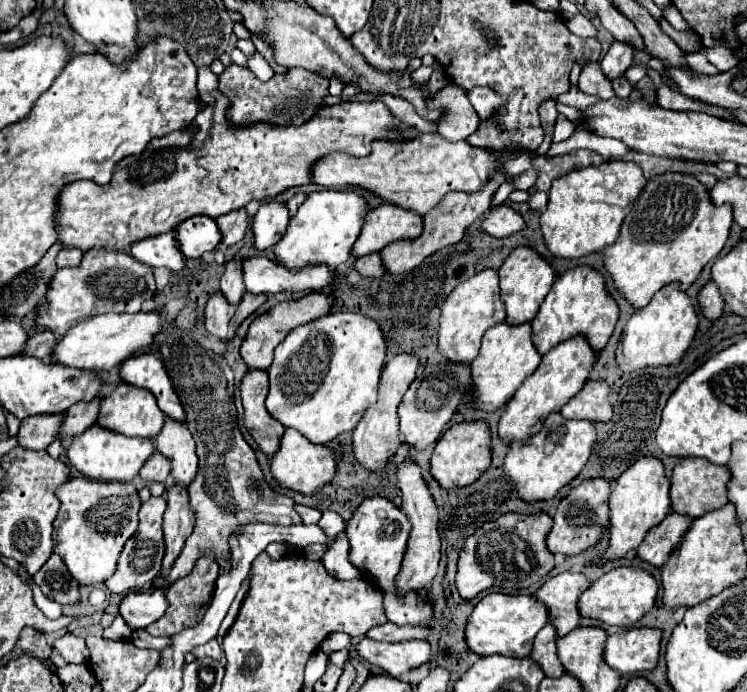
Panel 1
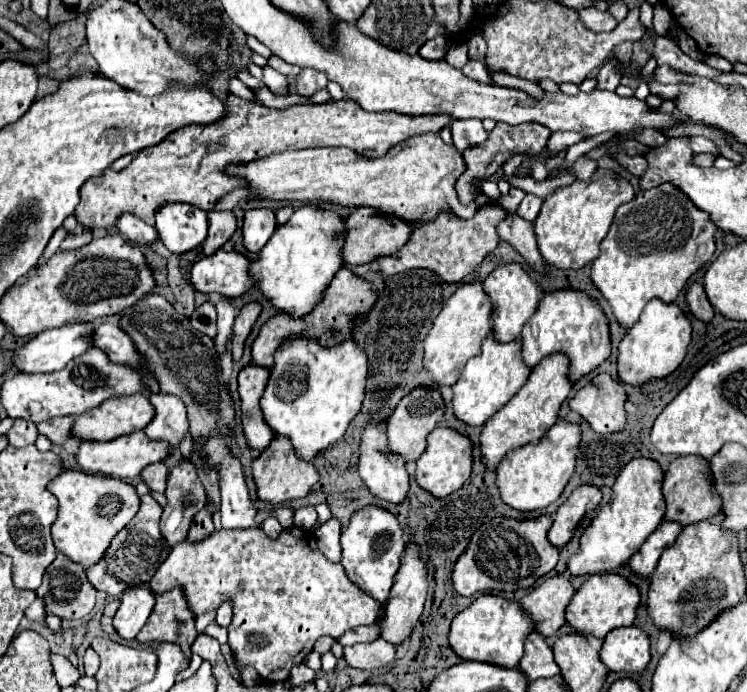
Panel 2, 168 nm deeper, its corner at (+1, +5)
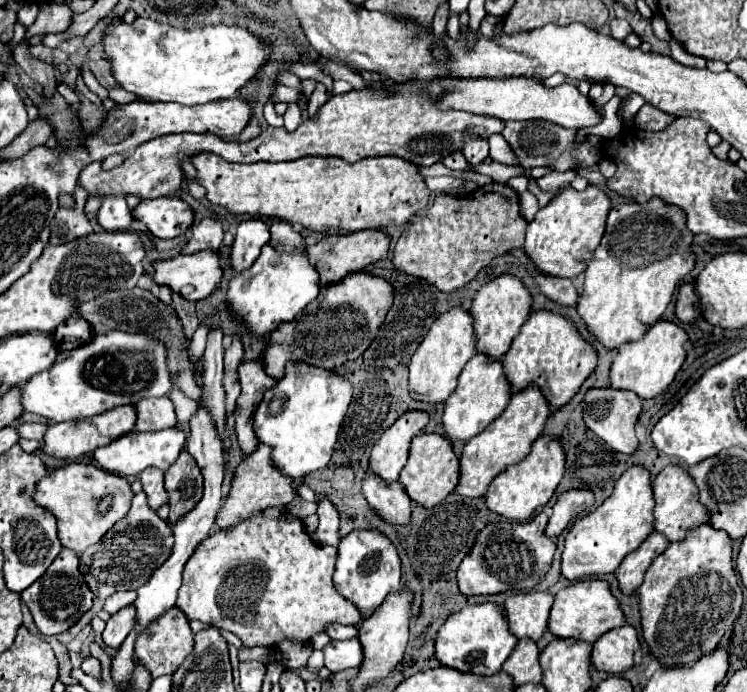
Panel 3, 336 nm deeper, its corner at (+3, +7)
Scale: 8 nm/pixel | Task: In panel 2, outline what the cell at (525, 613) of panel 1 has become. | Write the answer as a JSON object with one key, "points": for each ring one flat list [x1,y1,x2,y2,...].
{"points":[[483,594,469,608,465,608,453,618,449,646,463,660,487,662,501,668,515,668,523,656,523,642,529,632,533,632,533,622,525,612,521,612,517,602]]}

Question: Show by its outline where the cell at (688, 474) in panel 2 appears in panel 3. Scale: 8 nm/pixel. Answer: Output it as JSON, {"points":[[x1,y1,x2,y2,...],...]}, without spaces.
{"points":[[665,466,653,482,653,492,655,492,655,510,653,510,655,530,663,532,671,542,681,540,687,528,695,528,703,522,709,522,709,512,699,502,697,486,683,466]]}

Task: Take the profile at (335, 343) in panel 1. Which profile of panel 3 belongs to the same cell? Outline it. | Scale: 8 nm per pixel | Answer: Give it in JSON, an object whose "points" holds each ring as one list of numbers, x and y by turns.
{"points":[[297,362,291,370,287,368,283,378,277,380,277,384,263,396,253,418,253,430,259,442,273,446,275,464,283,468,287,476,301,478,325,468,331,460,331,452,351,400,353,386,343,376]]}

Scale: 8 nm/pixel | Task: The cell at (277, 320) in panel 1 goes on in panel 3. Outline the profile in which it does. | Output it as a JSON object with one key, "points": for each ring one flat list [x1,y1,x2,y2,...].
{"points":[[367,272,347,274,335,284,321,288,319,298,311,302,295,320,283,322,269,334,269,346,263,356,265,372,273,378,283,376,285,362,305,362,333,370,347,360,359,358,373,342,387,310,391,308,391,284]]}

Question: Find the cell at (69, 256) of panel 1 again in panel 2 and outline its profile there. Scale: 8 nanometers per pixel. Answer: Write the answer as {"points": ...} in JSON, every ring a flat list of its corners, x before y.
{"points":[[81,230,81,232,71,232,63,244,61,244,61,250,75,250,75,248,81,248,83,244,89,244,93,240,93,234,89,230]]}

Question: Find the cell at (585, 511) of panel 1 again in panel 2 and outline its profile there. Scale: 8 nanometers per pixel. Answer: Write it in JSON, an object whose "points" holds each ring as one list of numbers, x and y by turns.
{"points":[[579,486,557,510,555,518,553,518,553,526,547,534,549,542,557,548,563,548,571,536,573,530,577,528,579,520,597,508,597,504,601,502,601,492,593,486]]}

